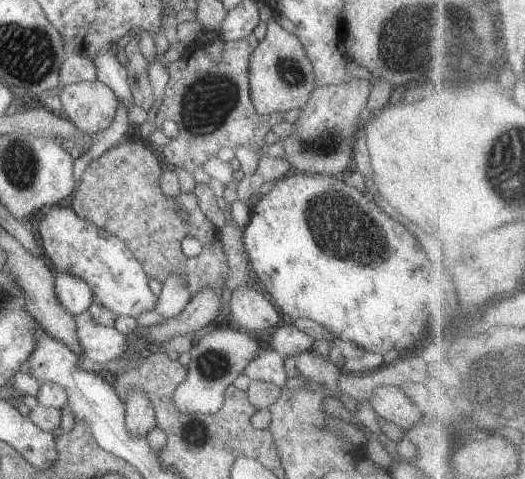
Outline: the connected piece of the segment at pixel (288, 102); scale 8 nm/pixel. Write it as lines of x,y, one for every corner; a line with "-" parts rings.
275,20
267,22
266,35
252,51
249,62
249,87
256,112
261,115
285,113
304,108
311,92
318,87
312,61
300,39
284,30

